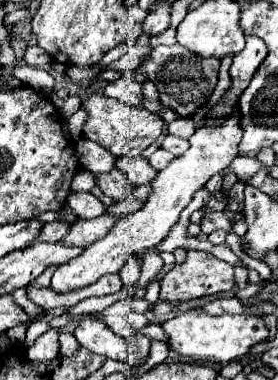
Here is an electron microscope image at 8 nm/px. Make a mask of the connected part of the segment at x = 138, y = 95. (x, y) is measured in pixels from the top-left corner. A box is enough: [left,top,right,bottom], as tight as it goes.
[103,75,143,105]

